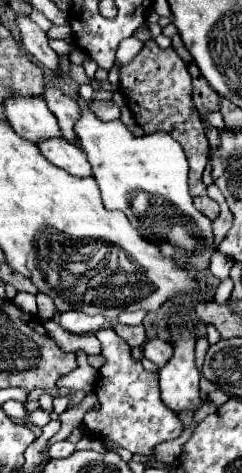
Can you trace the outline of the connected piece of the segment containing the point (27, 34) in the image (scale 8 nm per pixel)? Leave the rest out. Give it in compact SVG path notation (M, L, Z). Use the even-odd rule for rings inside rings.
M17 16L17 24L21 30L25 50L33 54L49 70L59 72L59 56L47 44L47 34L35 22L31 22L29 16Z

